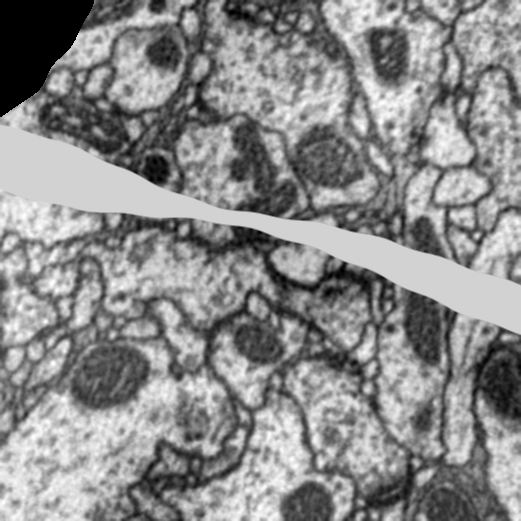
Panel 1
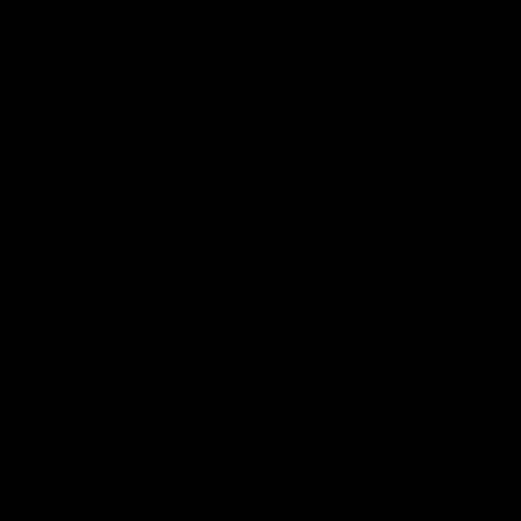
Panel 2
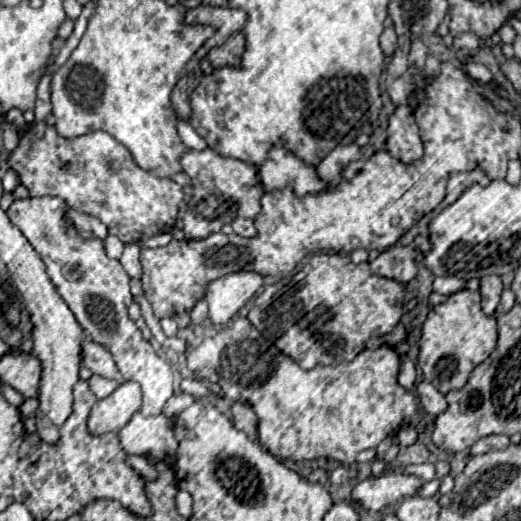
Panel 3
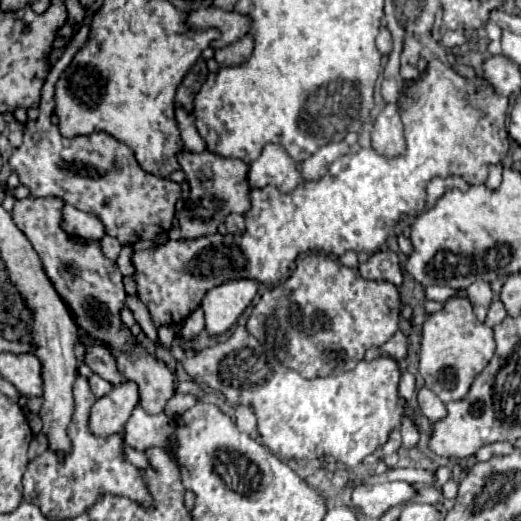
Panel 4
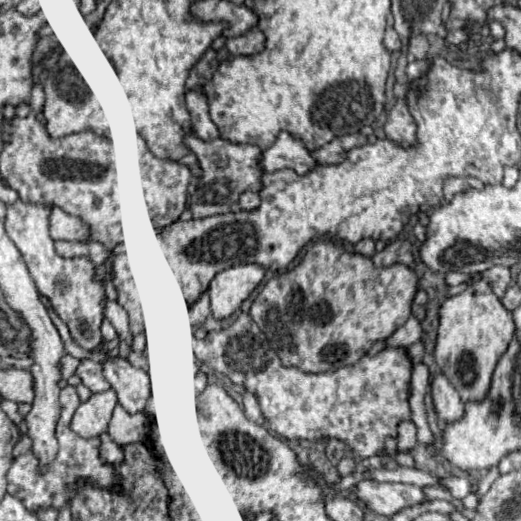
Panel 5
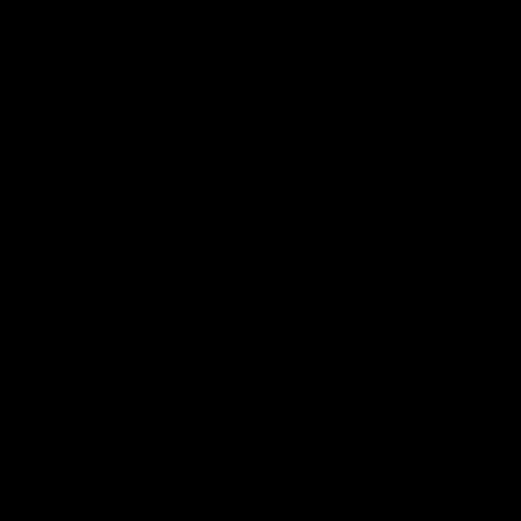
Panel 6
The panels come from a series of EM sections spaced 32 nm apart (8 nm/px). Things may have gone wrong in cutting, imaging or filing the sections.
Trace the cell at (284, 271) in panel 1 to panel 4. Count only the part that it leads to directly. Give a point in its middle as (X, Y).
(223, 305)

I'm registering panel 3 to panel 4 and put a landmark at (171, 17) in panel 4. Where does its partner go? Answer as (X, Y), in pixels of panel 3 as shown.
(163, 16)

